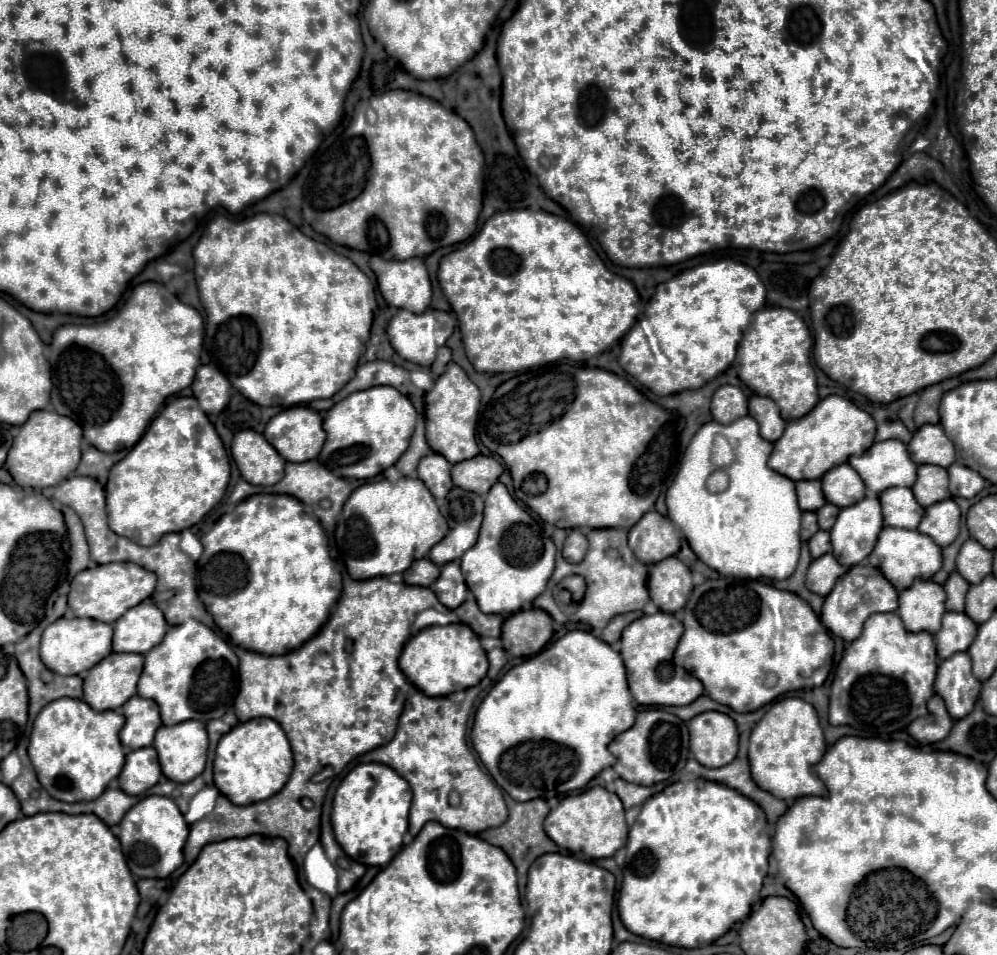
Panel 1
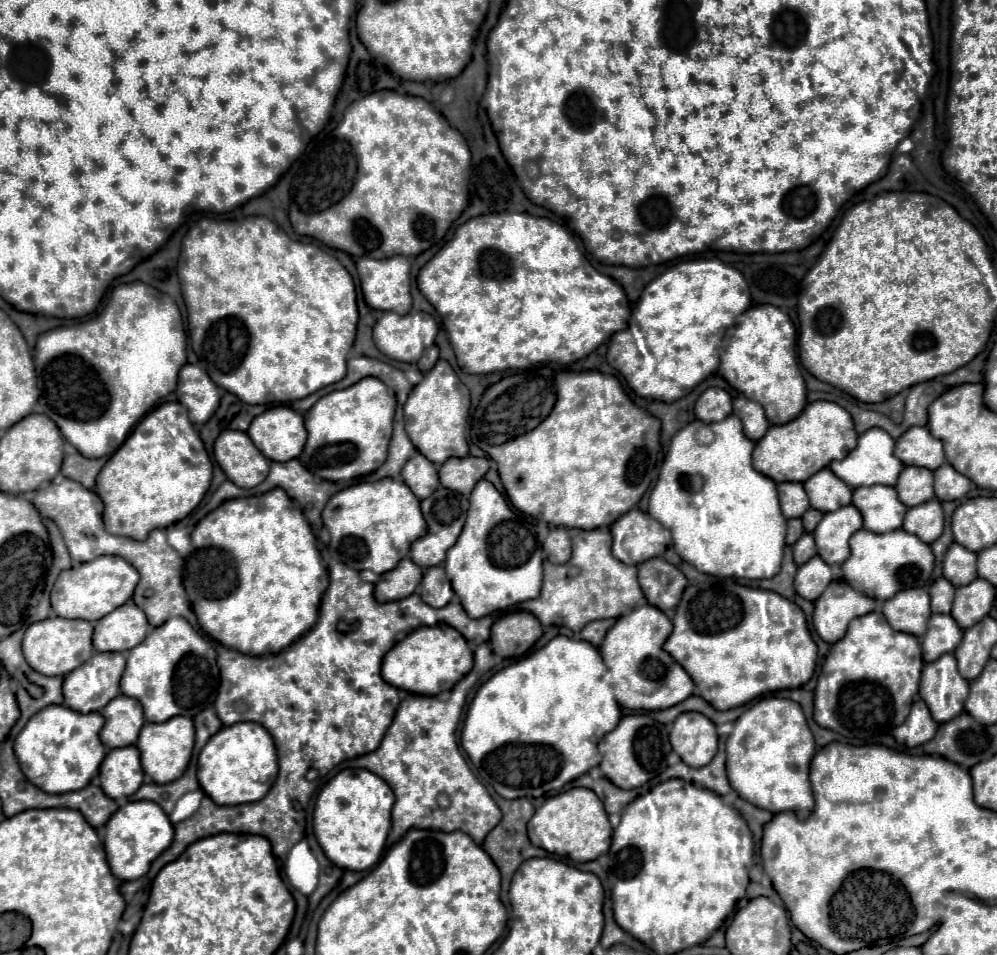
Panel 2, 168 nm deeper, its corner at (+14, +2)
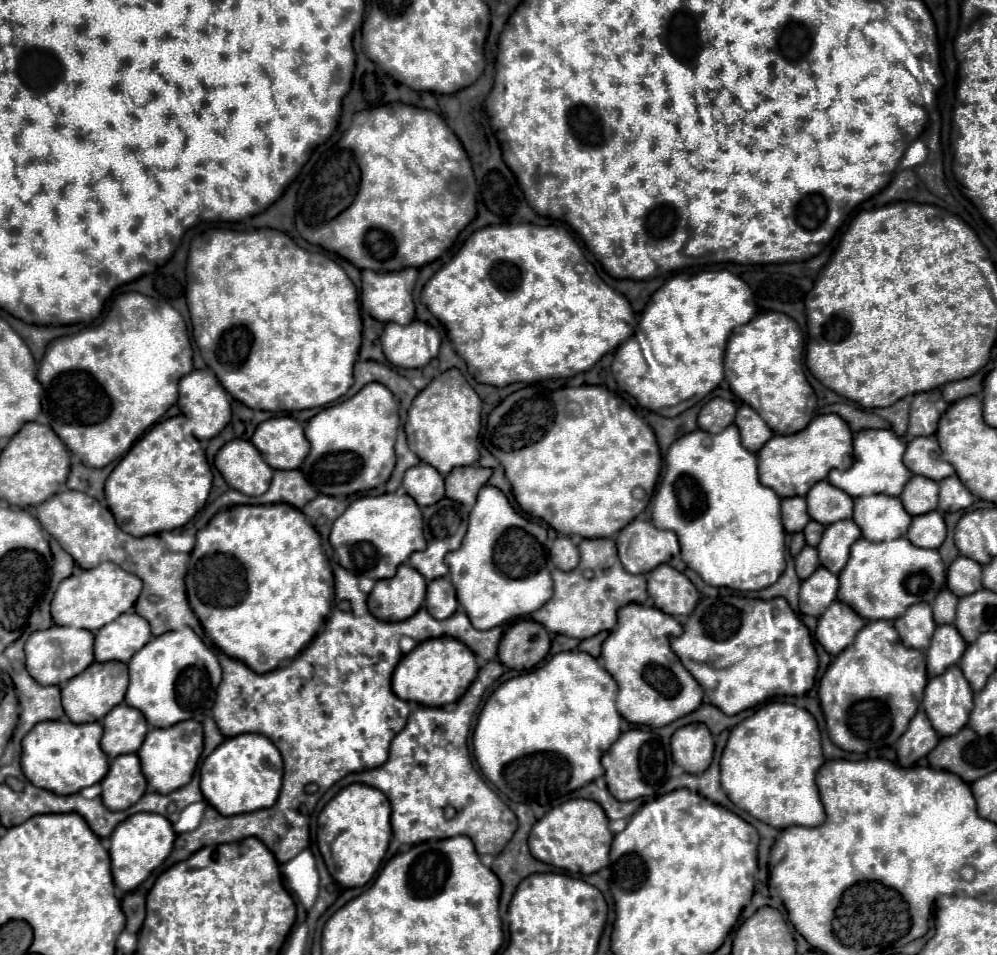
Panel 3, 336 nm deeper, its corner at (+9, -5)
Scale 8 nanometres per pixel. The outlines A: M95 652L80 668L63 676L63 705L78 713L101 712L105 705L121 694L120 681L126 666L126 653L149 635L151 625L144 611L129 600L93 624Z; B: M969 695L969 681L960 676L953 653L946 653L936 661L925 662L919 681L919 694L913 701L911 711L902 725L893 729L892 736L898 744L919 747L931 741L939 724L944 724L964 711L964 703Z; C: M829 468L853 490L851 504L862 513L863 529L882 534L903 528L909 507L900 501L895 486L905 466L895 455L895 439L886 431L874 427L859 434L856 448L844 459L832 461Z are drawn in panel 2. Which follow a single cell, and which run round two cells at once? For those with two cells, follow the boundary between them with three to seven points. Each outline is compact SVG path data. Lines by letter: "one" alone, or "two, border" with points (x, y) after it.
A: two, border (95, 652), (122, 651), (125, 653)
B: two, border (918, 697), (924, 701), (931, 717), (939, 723)
C: two, border (894, 486), (878, 483), (860, 486), (853, 490)

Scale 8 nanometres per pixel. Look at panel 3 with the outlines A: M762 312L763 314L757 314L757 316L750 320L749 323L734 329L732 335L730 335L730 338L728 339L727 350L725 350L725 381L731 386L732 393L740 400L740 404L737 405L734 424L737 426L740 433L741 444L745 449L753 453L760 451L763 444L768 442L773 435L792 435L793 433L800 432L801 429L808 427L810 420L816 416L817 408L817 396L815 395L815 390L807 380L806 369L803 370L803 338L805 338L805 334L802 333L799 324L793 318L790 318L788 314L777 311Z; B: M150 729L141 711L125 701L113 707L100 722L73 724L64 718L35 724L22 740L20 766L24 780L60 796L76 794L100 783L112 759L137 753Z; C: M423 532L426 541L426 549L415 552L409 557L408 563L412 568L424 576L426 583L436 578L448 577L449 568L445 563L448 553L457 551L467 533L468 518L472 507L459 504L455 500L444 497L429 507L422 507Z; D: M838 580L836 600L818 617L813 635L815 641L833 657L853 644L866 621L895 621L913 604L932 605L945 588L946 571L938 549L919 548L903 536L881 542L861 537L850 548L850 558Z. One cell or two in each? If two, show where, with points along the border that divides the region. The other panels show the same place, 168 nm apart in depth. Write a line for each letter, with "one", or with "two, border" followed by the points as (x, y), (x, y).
A: two, border (740, 403), (746, 403), (774, 434)
B: two, border (100, 722), (101, 736), (99, 744), (101, 750), (111, 759)
C: one
D: two, border (836, 600), (838, 599), (846, 603), (865, 621)

